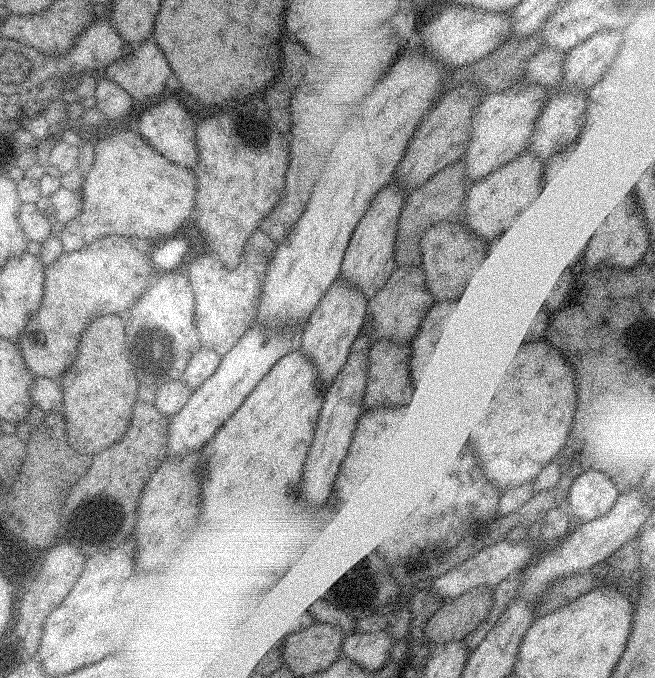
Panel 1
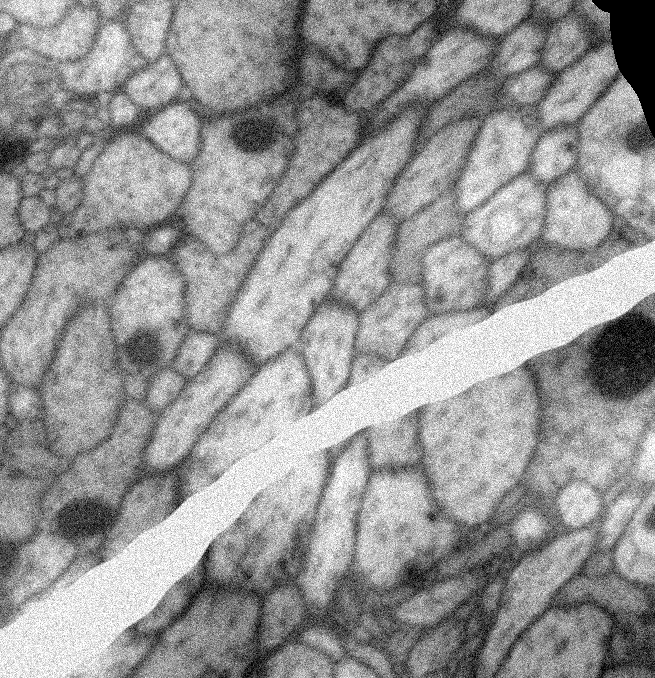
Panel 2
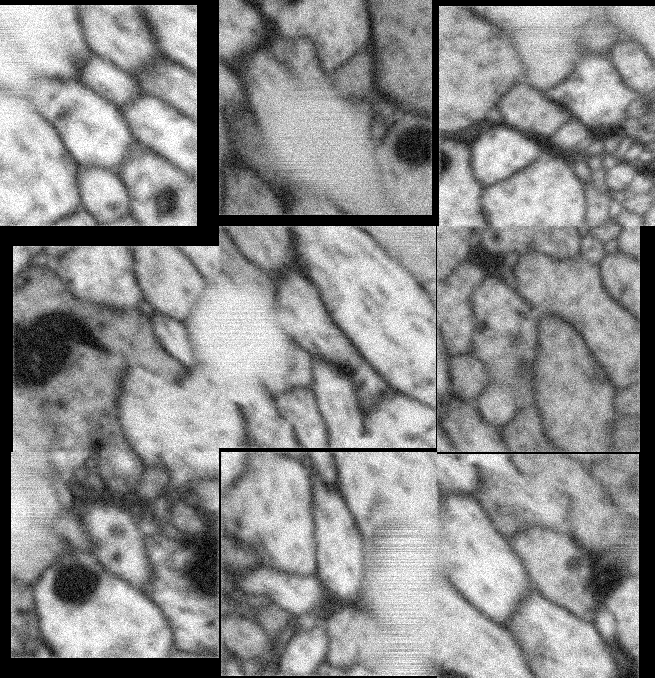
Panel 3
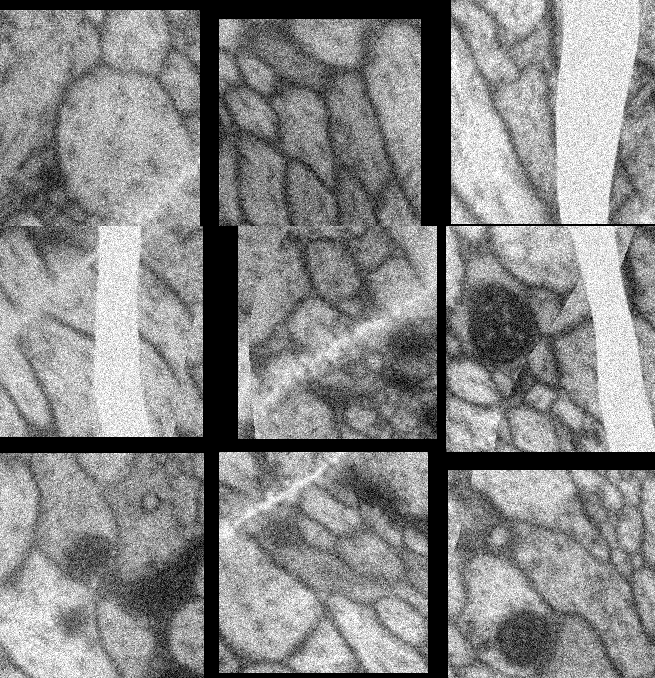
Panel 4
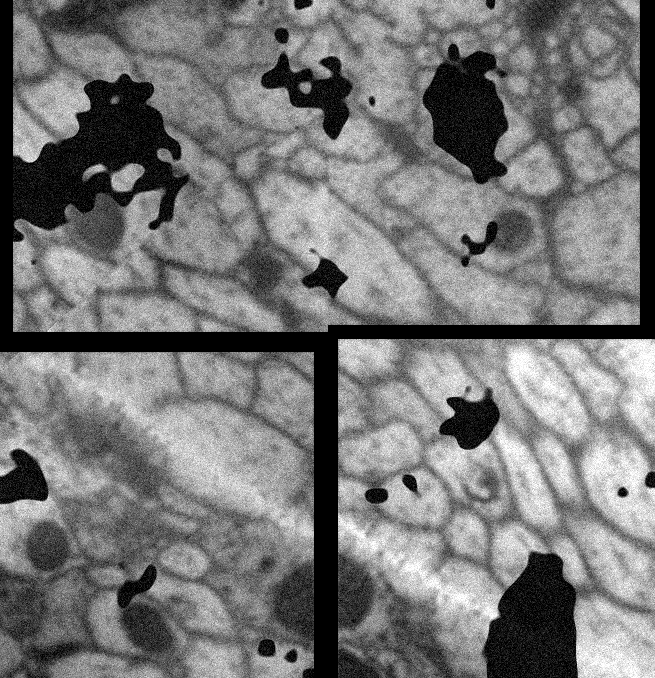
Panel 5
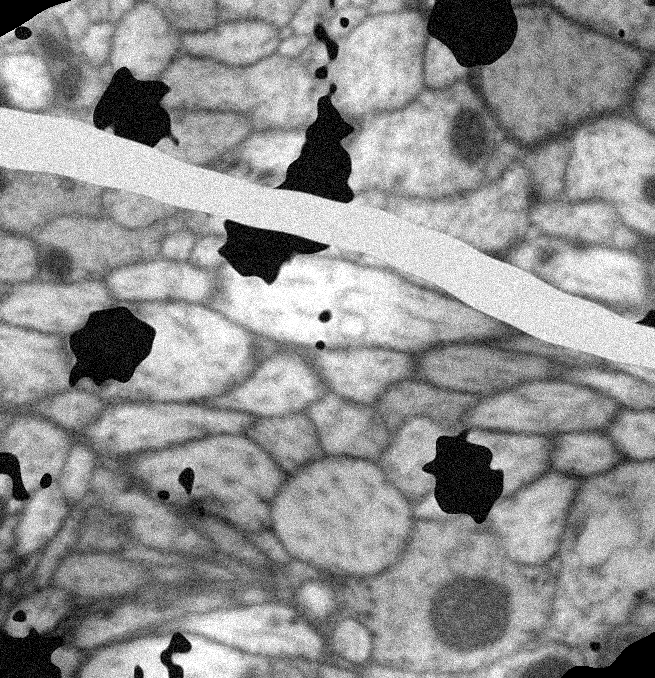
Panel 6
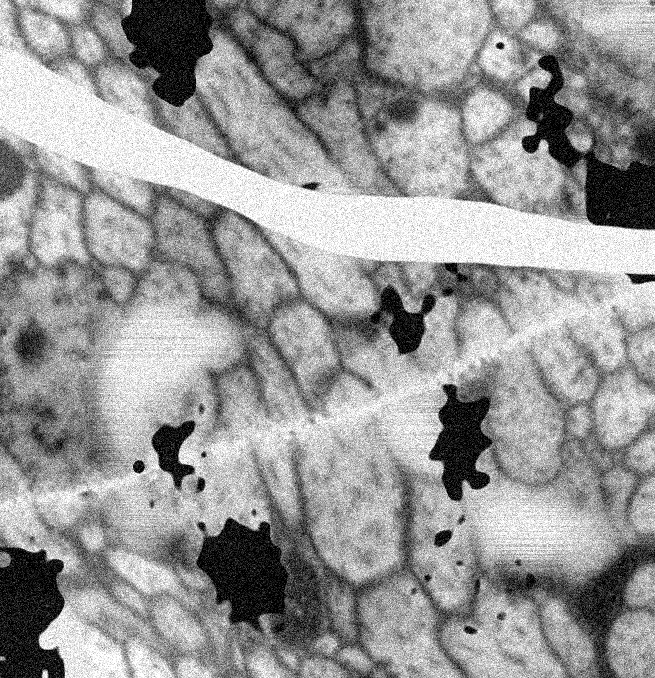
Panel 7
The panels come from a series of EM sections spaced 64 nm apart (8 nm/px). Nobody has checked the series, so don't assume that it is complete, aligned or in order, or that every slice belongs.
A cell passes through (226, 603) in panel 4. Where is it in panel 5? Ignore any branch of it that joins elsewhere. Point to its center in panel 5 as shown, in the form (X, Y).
(3, 511)

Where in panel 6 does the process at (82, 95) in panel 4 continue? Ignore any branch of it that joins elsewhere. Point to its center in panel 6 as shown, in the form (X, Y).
(348, 516)

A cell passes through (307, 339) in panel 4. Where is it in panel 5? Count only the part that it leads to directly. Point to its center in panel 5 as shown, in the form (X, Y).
(586, 162)

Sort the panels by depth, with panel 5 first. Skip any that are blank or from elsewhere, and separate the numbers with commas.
5, 3, 6, 2, 1, 7, 4

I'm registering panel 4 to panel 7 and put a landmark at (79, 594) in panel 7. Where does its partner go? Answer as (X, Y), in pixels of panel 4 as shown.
(276, 543)

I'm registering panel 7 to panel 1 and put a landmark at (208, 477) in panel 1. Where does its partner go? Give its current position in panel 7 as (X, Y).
(410, 528)

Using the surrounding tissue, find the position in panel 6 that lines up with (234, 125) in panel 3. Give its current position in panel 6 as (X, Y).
(561, 352)

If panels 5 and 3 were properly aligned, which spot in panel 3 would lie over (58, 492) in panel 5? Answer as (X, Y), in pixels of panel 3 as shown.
(147, 586)

